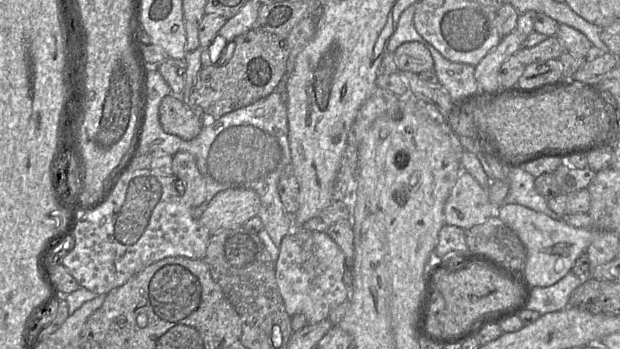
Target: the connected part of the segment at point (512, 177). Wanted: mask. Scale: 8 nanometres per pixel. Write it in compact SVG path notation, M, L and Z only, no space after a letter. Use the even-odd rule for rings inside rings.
M524 168L508 170L509 192L503 204L519 204L548 217L561 220L562 217L554 213L547 205L547 199L539 195L534 185L535 178Z

